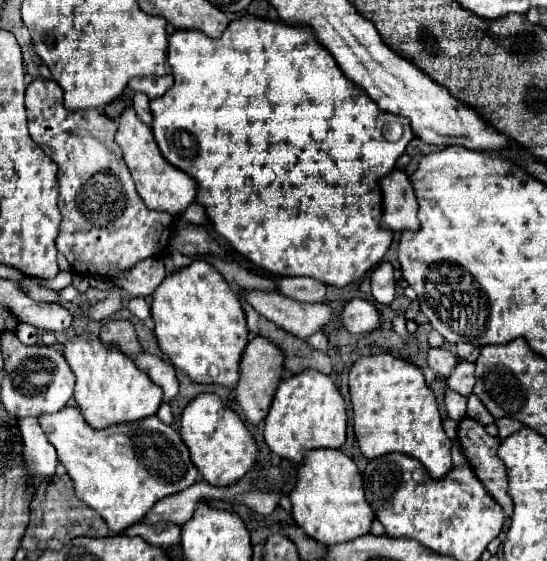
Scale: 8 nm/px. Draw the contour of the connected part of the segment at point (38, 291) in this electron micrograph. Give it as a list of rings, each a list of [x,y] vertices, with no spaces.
[[[23,280],[23,282],[19,282],[19,288],[27,294],[31,294],[31,298],[35,298],[35,302],[51,302],[51,304],[59,302],[59,294],[55,290],[41,286],[35,280]]]

